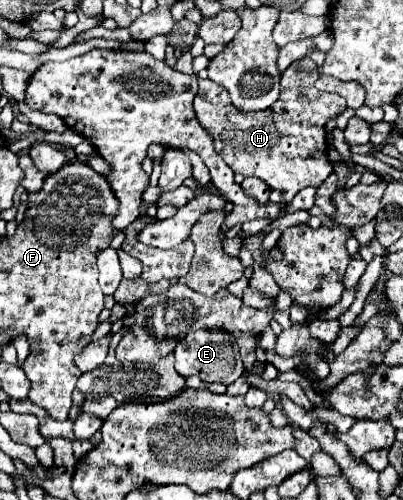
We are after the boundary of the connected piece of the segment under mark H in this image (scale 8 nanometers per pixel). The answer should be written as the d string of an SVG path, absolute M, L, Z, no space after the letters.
M308 57L294 61L280 81L278 101L264 111L238 111L228 97L228 91L210 79L198 77L198 93L194 97L194 111L202 127L214 137L216 151L244 177L258 177L270 185L270 201L290 203L304 187L318 187L332 173L328 161L326 123L346 109L344 97L336 93L322 93L314 87L318 79L316 63Z

